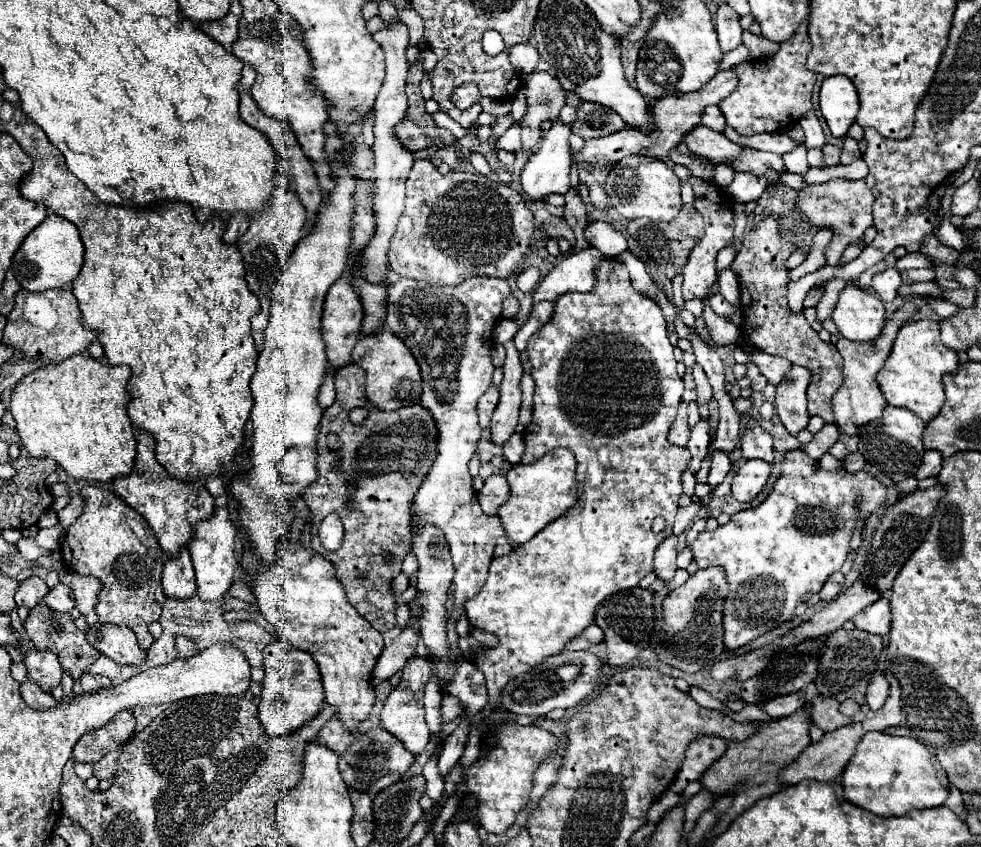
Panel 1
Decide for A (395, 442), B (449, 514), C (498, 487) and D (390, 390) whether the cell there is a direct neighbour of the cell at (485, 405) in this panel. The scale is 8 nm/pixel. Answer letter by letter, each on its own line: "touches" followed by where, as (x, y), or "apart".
A: apart
B: touches (477, 409)
C: apart
D: apart

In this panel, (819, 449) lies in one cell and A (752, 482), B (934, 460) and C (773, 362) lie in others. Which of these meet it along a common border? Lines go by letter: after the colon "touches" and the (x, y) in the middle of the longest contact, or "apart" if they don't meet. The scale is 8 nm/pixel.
A: apart
B: apart
C: apart

